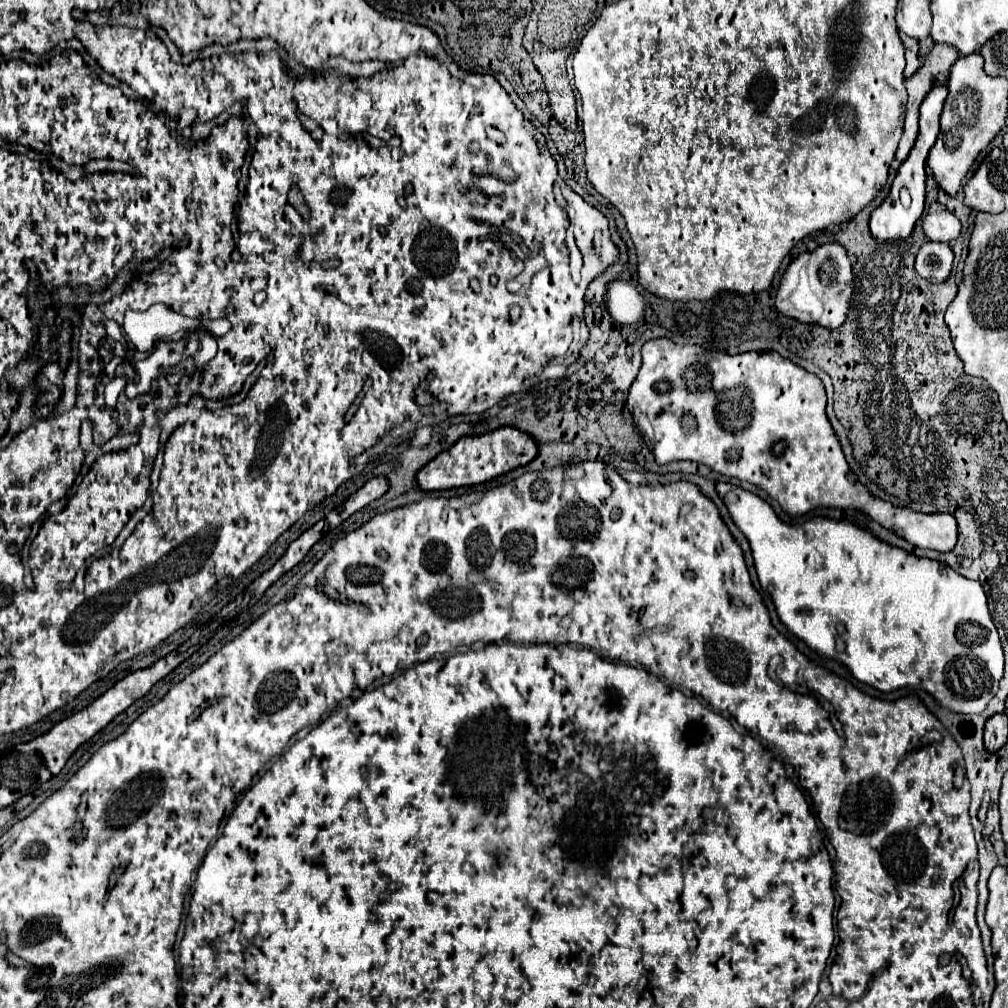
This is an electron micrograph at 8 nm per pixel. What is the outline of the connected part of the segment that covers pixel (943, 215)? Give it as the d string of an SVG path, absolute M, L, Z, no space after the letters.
M932 203L928 213L924 215L922 229L924 229L924 235L928 237L928 241L952 243L960 235L960 221L956 215L952 215L940 203Z

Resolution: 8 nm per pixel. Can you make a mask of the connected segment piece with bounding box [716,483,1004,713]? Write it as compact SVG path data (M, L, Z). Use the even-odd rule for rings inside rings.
M716 483L716 491L718 491L720 499L726 503L728 511L730 511L730 517L734 519L736 527L750 541L752 555L754 555L754 565L756 565L756 573L758 573L758 581L760 581L762 589L770 593L770 597L772 597L772 601L776 605L778 617L788 627L790 633L794 633L796 637L806 641L814 651L844 663L858 681L868 683L868 685L872 685L872 687L876 687L880 691L894 691L894 689L900 689L900 687L920 687L920 689L932 693L934 699L942 707L946 707L950 711L956 711L956 713L982 713L986 709L988 701L996 695L998 683L1000 683L1000 679L1004 675L1004 653L1002 653L1002 647L1000 647L996 625L994 625L992 615L988 611L986 593L984 593L984 589L982 589L982 585L978 581L966 579L966 577L962 577L960 573L956 573L950 567L946 571L940 561L920 559L920 557L916 557L912 553L906 553L904 549L892 547L892 545L884 543L884 541L876 539L870 531L866 531L866 529L862 529L858 525L852 525L850 521L836 521L836 519L828 519L828 517L814 517L814 519L802 523L800 527L798 525L788 525L788 523L780 521L778 515L774 513L774 509L764 499L760 499L754 493L748 493L748 491L740 489L740 487L734 487L730 483ZM838 623L842 623L846 627L846 633L840 635L840 651L836 651Z

